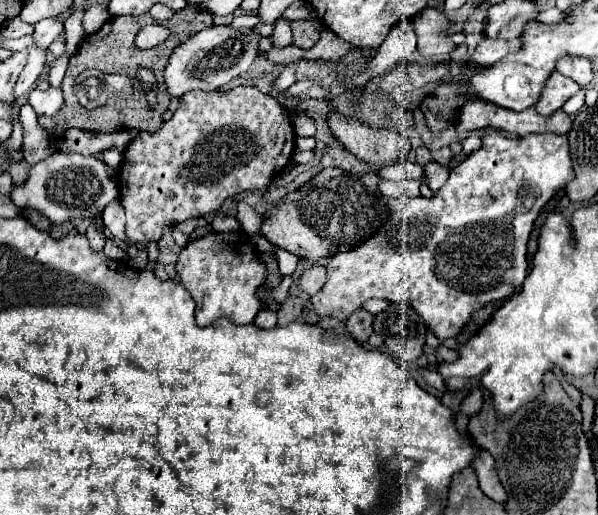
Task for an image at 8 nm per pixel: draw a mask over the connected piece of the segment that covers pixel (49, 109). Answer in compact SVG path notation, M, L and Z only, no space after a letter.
M50 86L48 90L30 90L28 94L28 104L36 110L36 114L42 116L54 116L56 112L60 112L60 108L64 106L64 92L62 86Z

